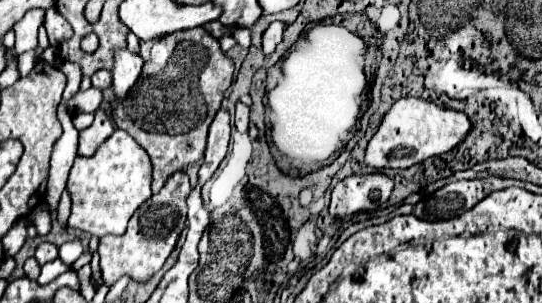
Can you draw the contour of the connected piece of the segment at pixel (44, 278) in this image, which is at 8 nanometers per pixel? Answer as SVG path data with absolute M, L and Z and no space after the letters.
M55 259L55 261L49 261L49 263L45 263L43 267L41 267L41 275L39 275L39 279L37 281L41 281L43 285L45 283L49 283L49 281L53 281L53 279L57 279L61 273L65 273L69 269L69 265L65 265L61 259Z

